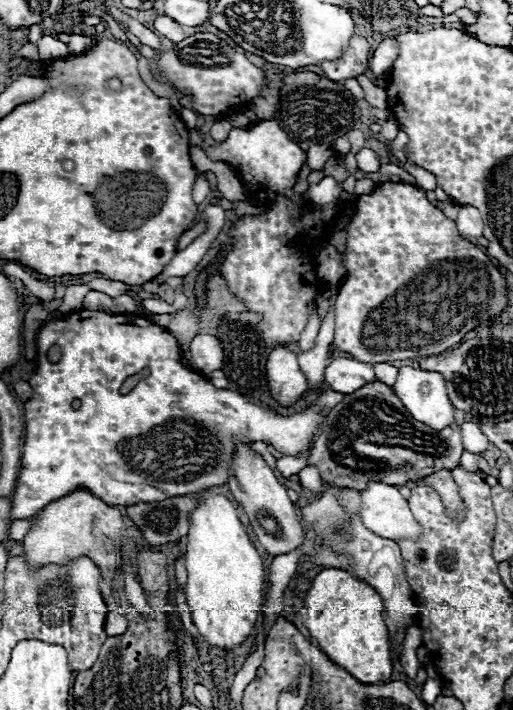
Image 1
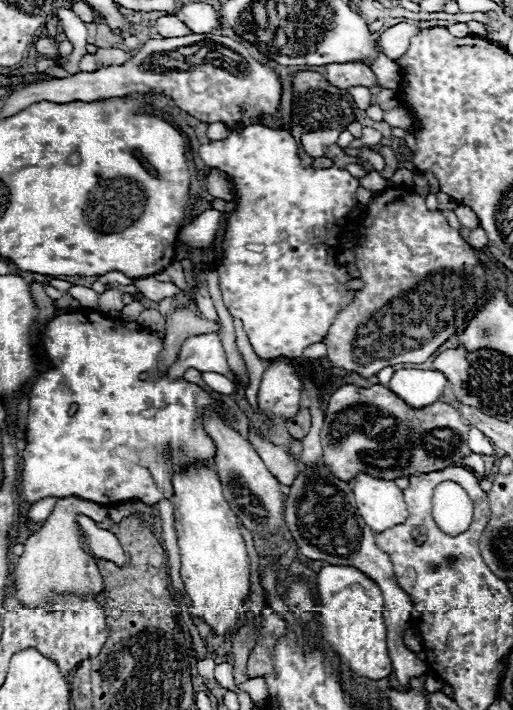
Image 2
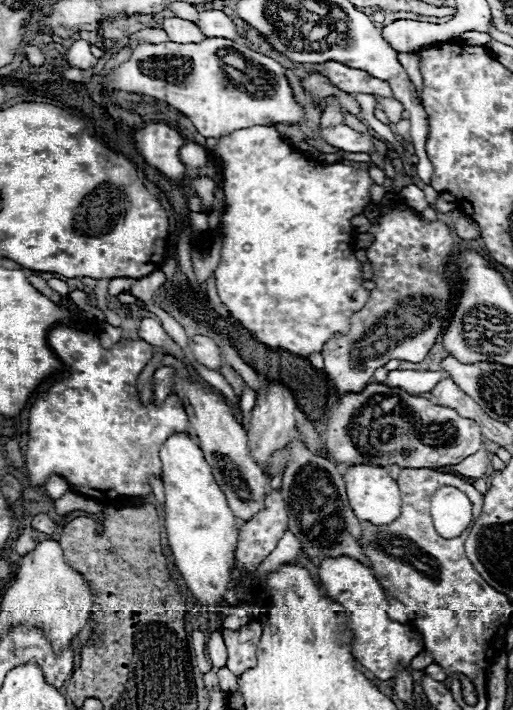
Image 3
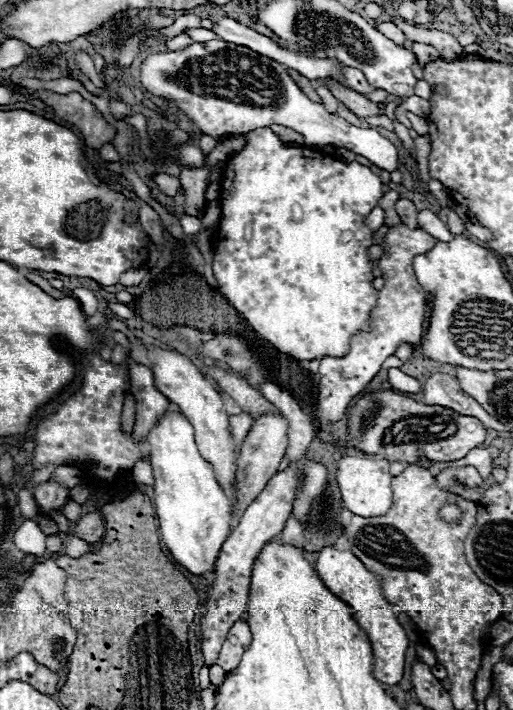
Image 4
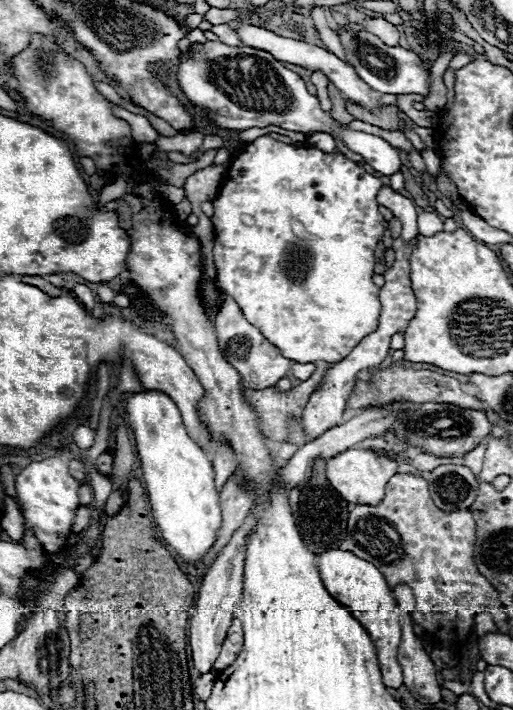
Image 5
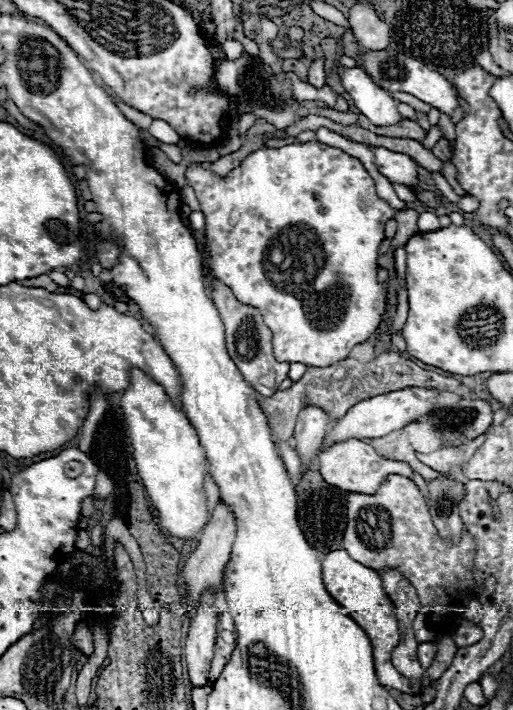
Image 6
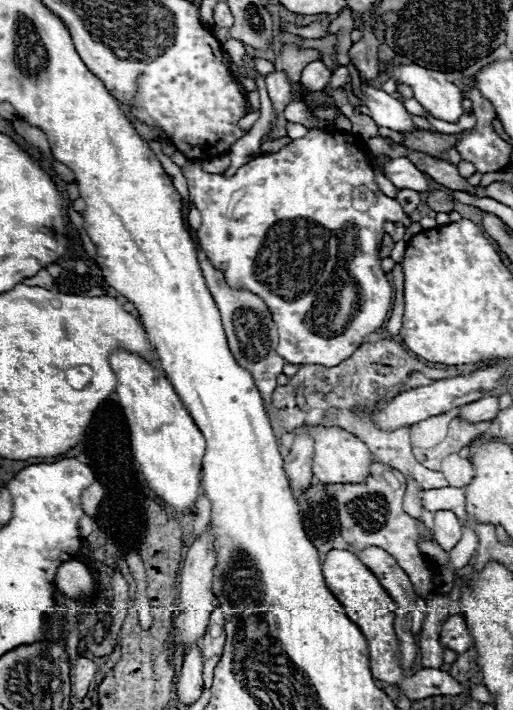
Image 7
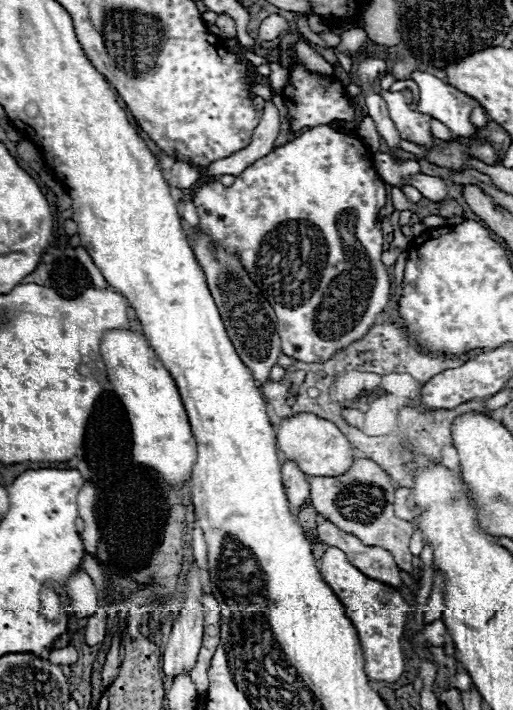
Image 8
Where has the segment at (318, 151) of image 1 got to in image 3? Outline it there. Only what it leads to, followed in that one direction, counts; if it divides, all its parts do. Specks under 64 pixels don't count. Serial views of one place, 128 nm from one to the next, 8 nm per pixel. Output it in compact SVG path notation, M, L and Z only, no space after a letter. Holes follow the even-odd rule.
M326 98L328 100L328 106L326 110L322 112L322 120L320 120L320 126L322 128L328 128L328 126L338 126L344 122L344 114L338 106L338 102L334 98Z

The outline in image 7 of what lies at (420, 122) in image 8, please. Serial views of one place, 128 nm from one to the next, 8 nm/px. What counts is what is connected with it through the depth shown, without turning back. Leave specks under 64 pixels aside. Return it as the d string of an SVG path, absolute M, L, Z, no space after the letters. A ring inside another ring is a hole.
M360 84L360 92L364 98L364 104L370 110L372 120L382 126L382 128L390 128L390 130L416 130L416 126L410 120L410 114L406 112L402 100L392 98L390 94L386 94L384 90L378 90L374 86L368 84Z

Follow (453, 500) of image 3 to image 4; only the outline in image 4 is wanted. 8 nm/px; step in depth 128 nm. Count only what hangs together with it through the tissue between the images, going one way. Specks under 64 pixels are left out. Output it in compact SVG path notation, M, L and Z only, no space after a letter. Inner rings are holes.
M444 504L440 508L440 518L448 524L456 524L462 518L462 510L460 510L458 504Z

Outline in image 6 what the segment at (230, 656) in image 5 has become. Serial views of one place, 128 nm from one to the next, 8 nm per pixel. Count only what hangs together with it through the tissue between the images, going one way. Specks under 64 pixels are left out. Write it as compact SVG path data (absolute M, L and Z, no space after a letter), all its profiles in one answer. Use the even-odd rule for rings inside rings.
M222 612L220 614L220 624L218 624L218 638L216 638L216 652L214 652L214 660L212 660L212 668L208 672L208 682L214 682L220 672L224 670L226 662L230 660L234 648L236 648L236 626L234 620Z

